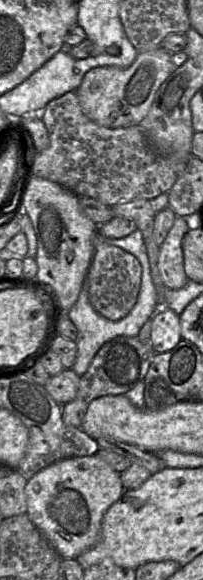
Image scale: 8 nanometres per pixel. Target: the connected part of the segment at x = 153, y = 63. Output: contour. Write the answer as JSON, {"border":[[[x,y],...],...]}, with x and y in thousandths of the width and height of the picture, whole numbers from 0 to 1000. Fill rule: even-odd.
{"border":[[[788,79],[680,91],[660,107],[621,116],[468,116],[409,133],[374,159],[409,195],[463,212],[527,221],[685,216],[729,197],[764,162],[862,122],[842,91]]]}

